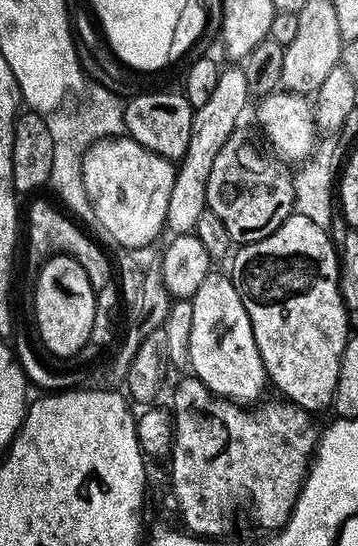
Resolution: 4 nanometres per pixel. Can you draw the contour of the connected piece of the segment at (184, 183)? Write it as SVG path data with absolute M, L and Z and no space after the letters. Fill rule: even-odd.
M223 67L218 73L216 90L212 90L208 102L195 108L192 118L192 134L188 138L188 150L184 150L181 160L177 161L172 194L168 197L168 214L166 228L174 236L185 236L193 233L200 219L200 214L206 211L206 195L208 194L208 174L212 174L212 162L216 162L216 154L224 147L224 142L239 127L238 119L246 108L246 100L251 99L248 82L244 82L241 67Z

